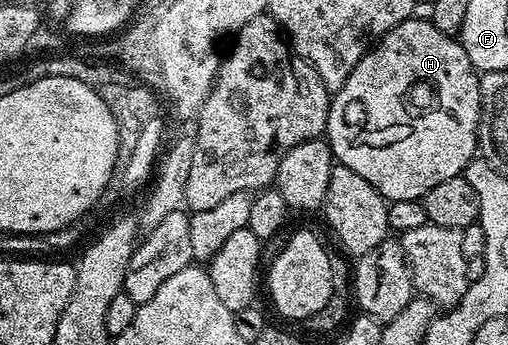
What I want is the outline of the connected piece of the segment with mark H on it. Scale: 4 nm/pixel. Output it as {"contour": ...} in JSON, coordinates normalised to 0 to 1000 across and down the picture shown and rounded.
{"contour":[[[803,55],[781,78],[754,99],[744,122],[722,145],[722,157],[709,171],[703,194],[679,229],[667,267],[652,281],[652,319],[644,336],[644,380],[640,406],[652,426],[654,458],[665,475],[687,484],[687,496],[703,496],[719,530],[726,530],[764,586],[805,577],[823,583],[844,554],[844,542],[860,542],[860,530],[876,530],[876,519],[906,510],[919,475],[931,464],[939,443],[935,394],[943,365],[943,212],[931,194],[923,159],[915,159],[911,122],[886,96],[860,90],[848,58],[821,61]]]}

